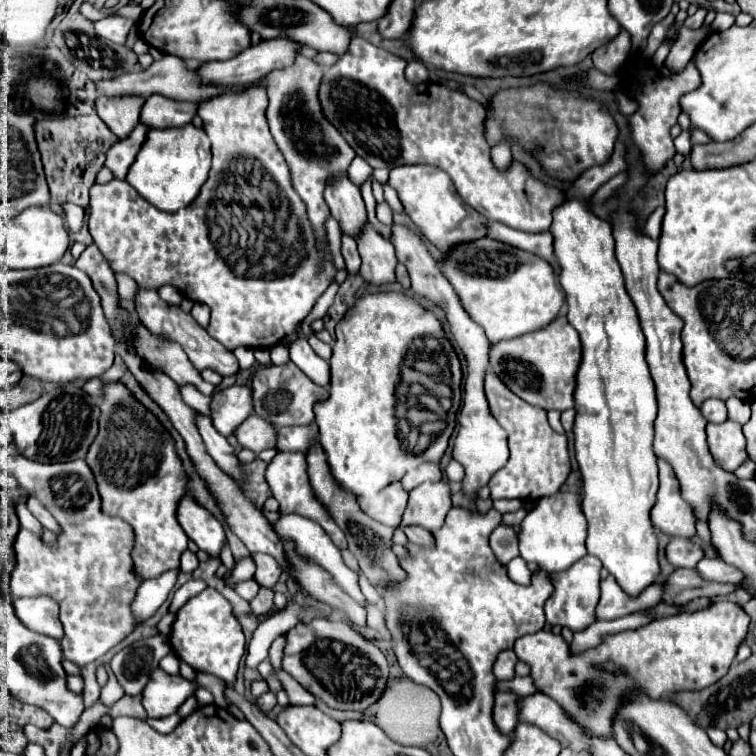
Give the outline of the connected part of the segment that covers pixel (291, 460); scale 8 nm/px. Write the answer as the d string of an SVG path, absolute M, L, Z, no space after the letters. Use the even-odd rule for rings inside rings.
M277 452L277 456L267 466L265 480L267 480L273 496L277 498L277 502L281 506L279 512L305 516L305 518L317 522L327 532L327 536L333 540L333 544L337 548L343 550L347 546L343 530L339 530L339 526L335 526L335 520L331 518L331 514L327 514L327 508L315 498L315 494L311 494L311 484L309 484L309 478L307 478L307 462L305 462L303 452Z

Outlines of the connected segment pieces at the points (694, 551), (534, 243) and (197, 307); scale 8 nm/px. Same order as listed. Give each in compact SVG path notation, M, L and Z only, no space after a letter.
M673 538L667 546L667 558L677 568L695 568L705 556L701 544L687 538Z
M491 222L489 224L489 238L495 238L495 240L501 240L501 242L511 244L515 248L539 254L541 258L545 258L547 262L557 266L555 254L553 254L553 234L549 230L529 234L529 232L507 228L505 224L499 224L499 222Z
M201 303L194 304L191 310L191 315L195 321L204 328L206 328L209 324L210 313L210 308L207 305Z

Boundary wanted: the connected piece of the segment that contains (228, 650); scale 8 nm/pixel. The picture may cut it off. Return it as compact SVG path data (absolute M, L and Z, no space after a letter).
M207 588L193 596L179 612L167 638L171 652L197 672L215 674L219 678L237 678L241 658L245 654L245 636L241 624L233 616L231 604L215 590Z

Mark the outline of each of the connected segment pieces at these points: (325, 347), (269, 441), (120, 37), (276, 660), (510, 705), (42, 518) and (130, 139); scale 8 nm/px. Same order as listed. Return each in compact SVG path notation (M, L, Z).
M311 336L311 338L309 338L309 344L311 344L311 348L315 350L315 354L317 354L317 356L321 356L323 360L329 360L329 358L331 358L331 346L329 346L329 344L325 344L325 342L317 340L315 336Z
M251 414L235 432L239 444L243 448L249 448L253 450L255 454L259 454L261 450L267 450L267 448L275 448L275 426L271 426L271 422L263 420L263 418L257 418L257 414Z
M111 16L111 18L105 18L105 20L99 20L95 22L95 32L115 44L125 44L127 42L127 36L129 36L129 30L133 28L133 20L129 18L121 18L121 16Z
M283 635L279 636L273 641L268 652L269 660L277 671L282 670L282 659L284 656L285 645L285 637Z
M499 690L495 694L493 718L501 732L511 734L519 724L519 696L509 690Z
M29 496L29 500L27 500L27 506L29 506L29 510L33 512L33 516L45 526L45 528L49 528L49 530L53 530L55 534L59 534L61 530L59 530L59 524L57 524L57 520L51 516L51 512L35 498L35 496Z
M139 122L139 126L135 126L135 130L125 140L119 140L117 144L111 146L111 150L107 152L105 166L115 174L115 178L125 180L129 166L133 164L139 148L141 148L141 144L145 142L147 132L149 132L149 126L143 126Z

